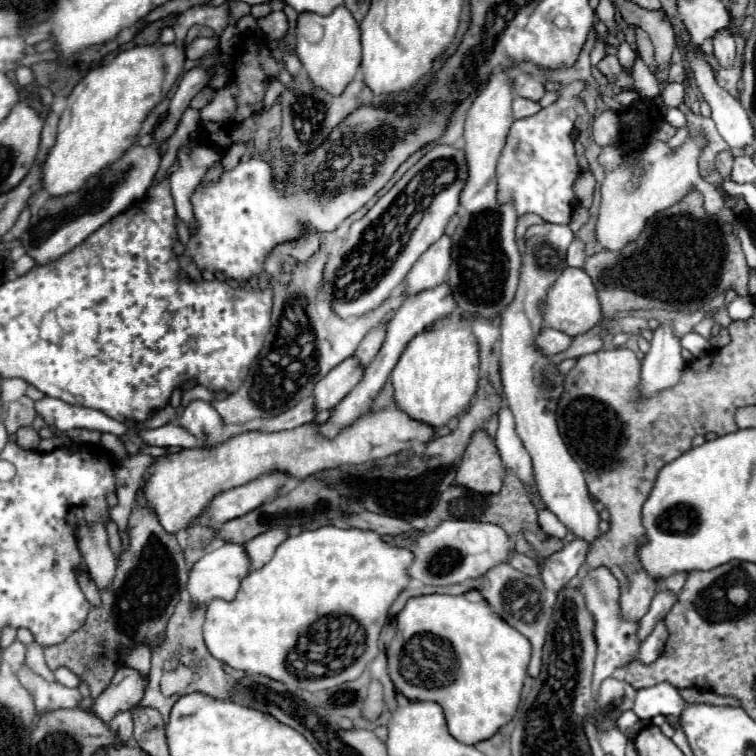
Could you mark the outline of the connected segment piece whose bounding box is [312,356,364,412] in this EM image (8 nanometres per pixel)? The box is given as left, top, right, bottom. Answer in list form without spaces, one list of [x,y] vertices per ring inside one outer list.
[[[354,356],[338,364],[314,386],[314,394],[312,394],[314,410],[316,412],[332,410],[362,380],[362,374],[364,370],[358,366]]]

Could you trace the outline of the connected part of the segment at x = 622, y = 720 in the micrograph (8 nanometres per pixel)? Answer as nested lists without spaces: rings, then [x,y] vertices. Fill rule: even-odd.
[[[626,710],[626,712],[622,712],[622,714],[618,716],[618,720],[616,720],[616,728],[618,728],[626,738],[632,740],[632,738],[636,736],[636,730],[634,730],[636,722],[638,722],[638,716],[636,716],[632,710]]]

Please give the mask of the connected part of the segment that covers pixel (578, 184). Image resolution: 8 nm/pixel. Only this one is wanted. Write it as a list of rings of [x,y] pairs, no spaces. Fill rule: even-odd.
[[[582,172],[578,176],[578,180],[574,182],[574,194],[576,194],[576,200],[578,200],[578,206],[584,206],[584,208],[590,208],[592,204],[592,194],[594,194],[594,176],[590,172]]]

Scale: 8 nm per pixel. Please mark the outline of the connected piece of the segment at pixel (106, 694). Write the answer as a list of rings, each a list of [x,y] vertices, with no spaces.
[[[120,666],[116,676],[112,678],[112,684],[92,702],[90,712],[98,716],[104,724],[110,724],[110,720],[118,712],[126,712],[138,706],[144,688],[146,688],[146,680],[142,680],[136,670]]]

